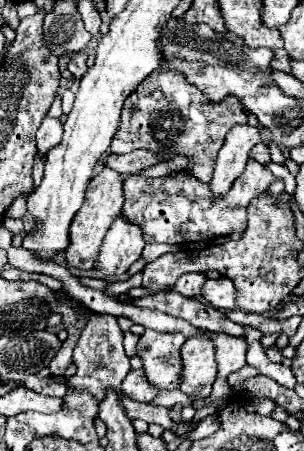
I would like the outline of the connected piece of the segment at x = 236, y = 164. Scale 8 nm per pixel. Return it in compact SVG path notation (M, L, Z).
M238 124L228 132L224 146L218 152L214 176L210 180L210 188L214 196L222 196L228 192L232 182L242 174L248 162L248 154L258 142L260 142L258 126Z

